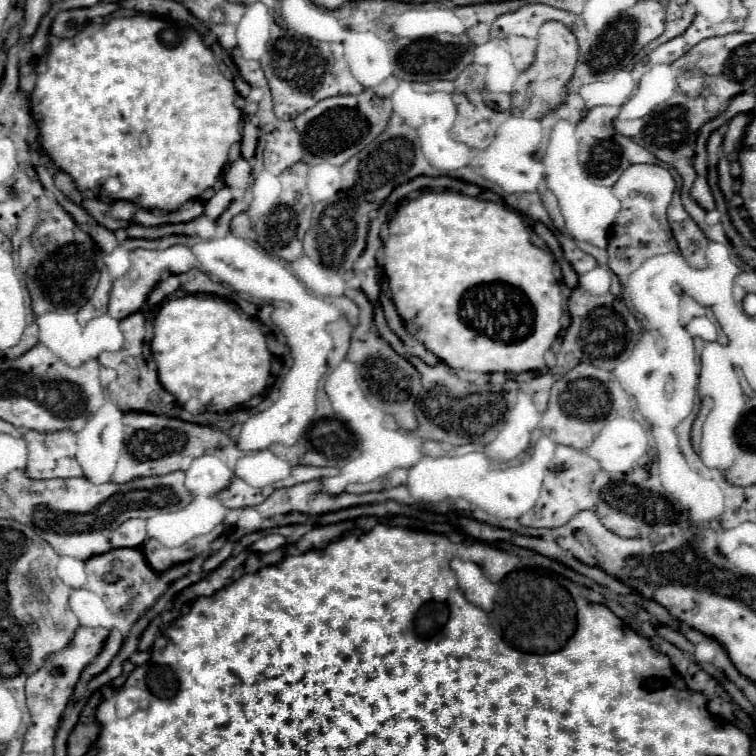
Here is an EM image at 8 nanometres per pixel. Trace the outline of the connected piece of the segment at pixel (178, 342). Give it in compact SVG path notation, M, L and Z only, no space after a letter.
M196 293L180 299L168 299L162 303L152 339L152 355L158 365L158 379L166 391L170 391L178 405L184 405L188 399L198 399L206 411L224 413L232 407L244 405L248 399L262 395L268 385L272 369L272 353L266 345L266 335L260 329L260 323L254 319L242 319L236 305L226 299Z

